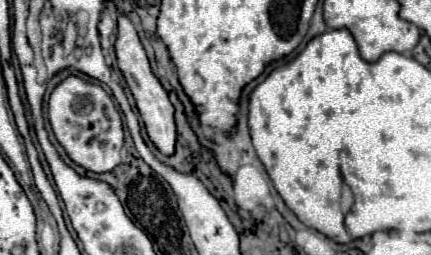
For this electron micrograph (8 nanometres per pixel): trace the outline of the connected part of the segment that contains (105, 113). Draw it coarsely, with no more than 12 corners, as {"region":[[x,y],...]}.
{"region":[[78,77],[50,95],[68,157],[94,173],[122,165],[124,127],[110,95]]}

